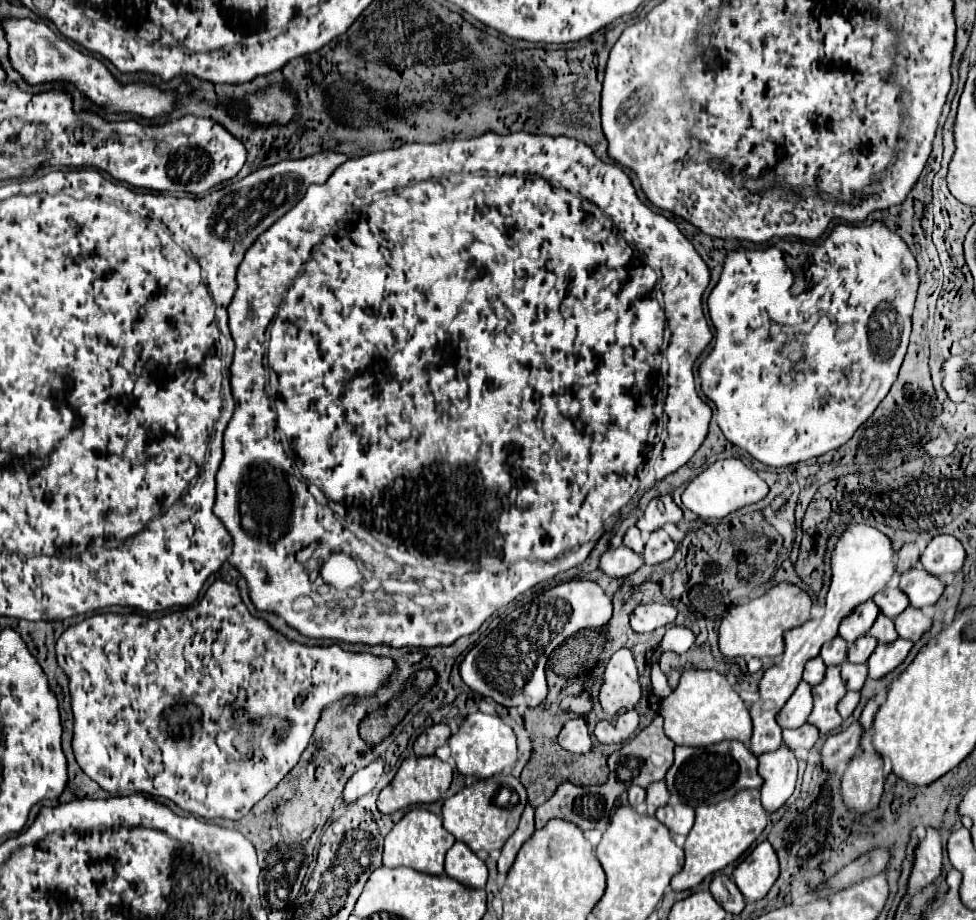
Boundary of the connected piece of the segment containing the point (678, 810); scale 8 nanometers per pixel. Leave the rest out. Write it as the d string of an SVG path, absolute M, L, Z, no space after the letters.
M665 805L661 809L657 809L655 817L671 831L671 833L681 833L687 835L693 827L695 821L695 811L689 805Z

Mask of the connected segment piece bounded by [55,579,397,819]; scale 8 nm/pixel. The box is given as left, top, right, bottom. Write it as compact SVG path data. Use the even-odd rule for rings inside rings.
M217 579L207 591L205 591L205 595L203 595L203 599L199 601L199 603L195 603L195 605L191 605L191 607L185 607L185 609L181 609L181 611L173 611L173 613L167 613L167 615L163 615L163 617L147 617L147 615L139 615L139 613L97 613L97 615L91 615L91 617L87 617L87 619L83 619L83 621L79 621L79 623L75 623L75 625L71 625L71 627L67 627L63 633L61 633L61 637L57 639L57 643L55 643L55 655L57 655L57 663L59 663L59 667L65 671L65 675L69 677L69 693L71 693L71 707L73 707L73 717L75 717L75 727L73 727L73 753L75 753L75 759L77 759L77 763L79 763L79 767L95 781L95 783L99 783L105 791L109 791L111 795L127 795L127 793L147 793L147 795L151 795L151 797L165 797L165 799L171 799L173 803L177 803L181 809L185 809L187 813L191 813L191 815L199 815L199 817L205 817L205 819L217 819L217 817L223 817L223 819L241 819L241 817L245 817L249 811L251 811L251 807L257 803L257 801L261 801L295 765L297 765L297 761L299 761L299 757L301 757L301 753L305 751L305 747L309 745L309 739L311 739L311 735L313 735L313 729L315 729L315 723L319 721L319 717L321 717L321 711L325 709L325 707L329 707L331 703L335 703L335 701L339 701L339 699L343 699L343 697L357 697L357 699L361 699L361 697L373 697L379 689L383 689L383 687L387 687L387 683L389 683L389 679L391 679L391 675L395 673L395 669L397 669L397 665L395 665L395 661L391 659L391 657L377 657L377 655L373 655L373 653L353 653L353 651L343 651L337 643L335 645L329 645L329 647L307 647L307 645L301 645L301 643L295 643L295 641L289 641L283 633L279 633L279 631L275 631L265 619L259 619L259 617L253 617L251 613L249 613L249 609L245 607L245 603L241 601L241 595L239 595L239 589L237 589L237 585L233 585L233 583L225 583L225 581L221 581L221 579ZM241 725L245 725L245 727L249 727L251 725L251 737L249 739L237 739L237 729L241 727Z

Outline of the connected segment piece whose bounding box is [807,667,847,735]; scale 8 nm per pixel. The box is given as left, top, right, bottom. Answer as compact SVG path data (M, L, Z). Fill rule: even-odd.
M829 667L823 683L813 687L813 711L807 717L807 723L815 725L821 735L827 735L841 727L841 715L837 713L837 703L847 693L839 667Z

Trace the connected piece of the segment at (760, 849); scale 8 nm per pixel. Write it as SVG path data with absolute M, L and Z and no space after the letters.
M761 841L733 871L733 881L747 901L759 901L779 877L777 853L769 841Z

